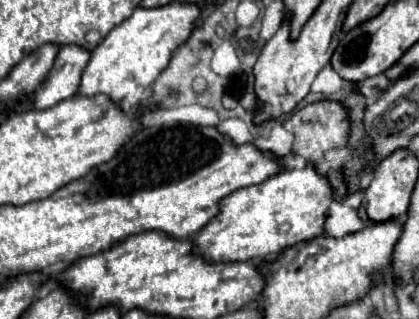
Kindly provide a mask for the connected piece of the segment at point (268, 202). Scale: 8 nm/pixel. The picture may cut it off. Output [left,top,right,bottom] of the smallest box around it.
[194,164,334,262]

